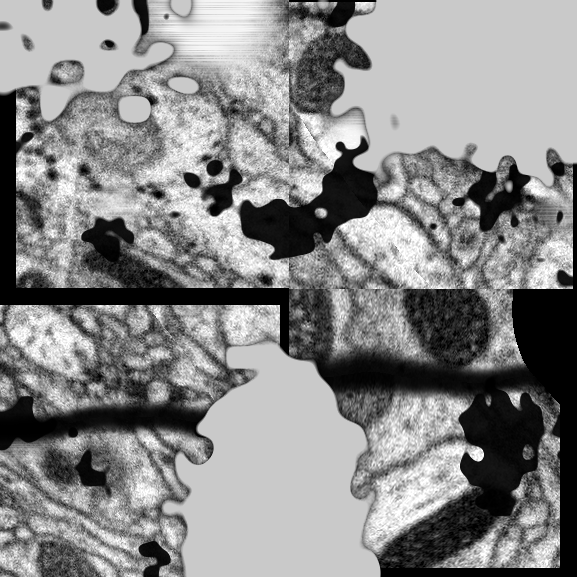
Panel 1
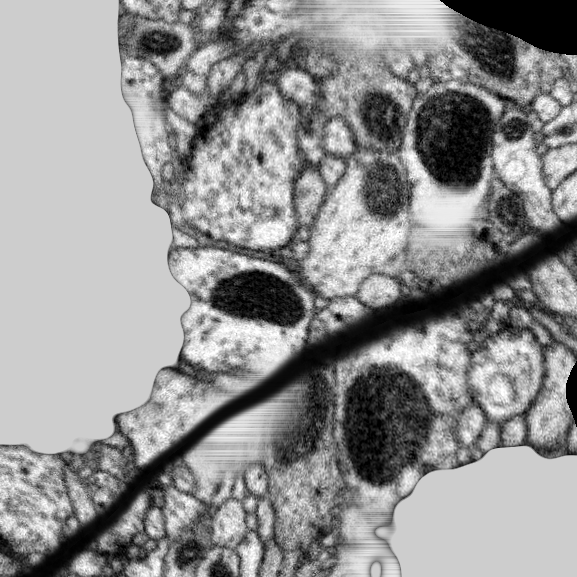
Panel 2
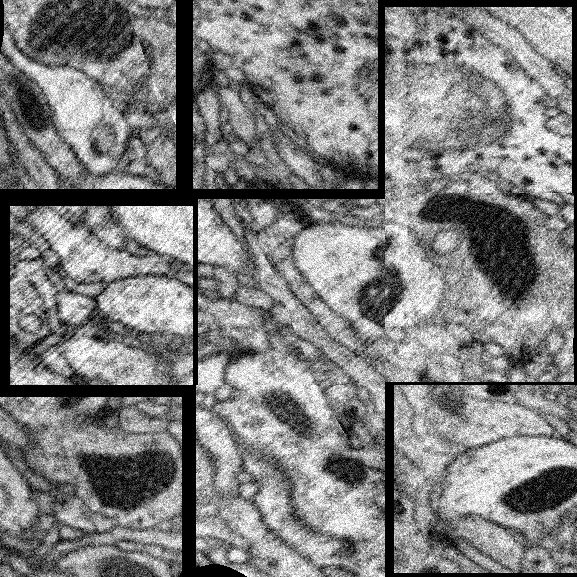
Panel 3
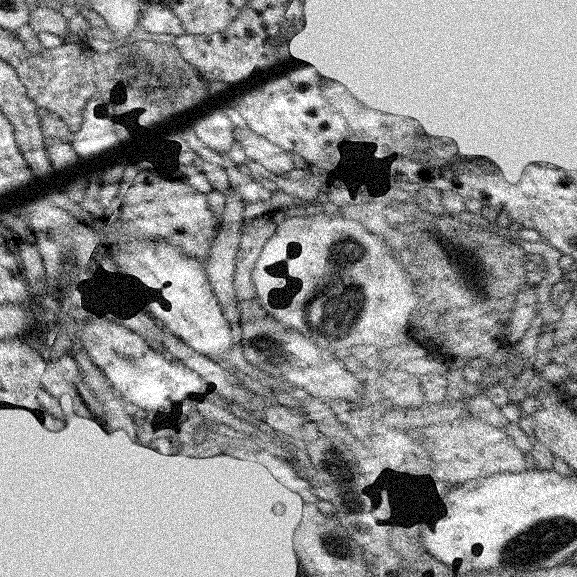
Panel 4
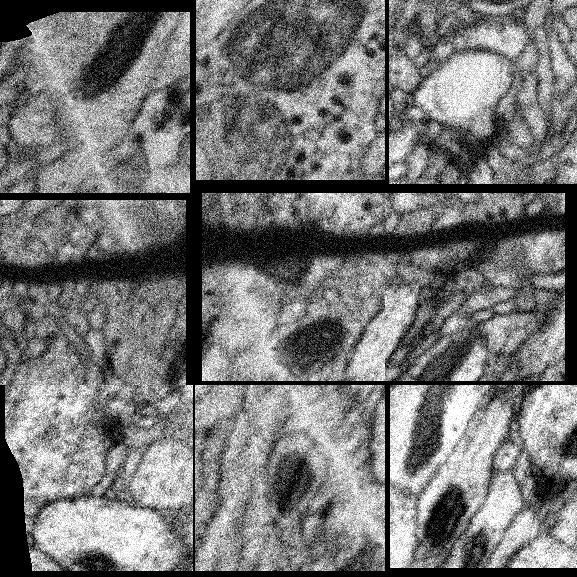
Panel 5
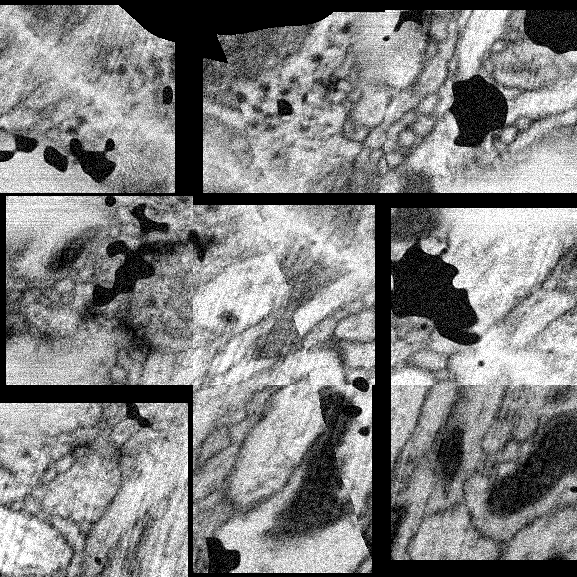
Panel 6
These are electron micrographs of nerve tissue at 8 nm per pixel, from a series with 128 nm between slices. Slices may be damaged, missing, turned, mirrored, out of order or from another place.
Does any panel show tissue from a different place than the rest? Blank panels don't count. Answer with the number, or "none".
2

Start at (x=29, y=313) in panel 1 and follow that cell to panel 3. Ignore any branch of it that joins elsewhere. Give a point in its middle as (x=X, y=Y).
(x=156, y=305)

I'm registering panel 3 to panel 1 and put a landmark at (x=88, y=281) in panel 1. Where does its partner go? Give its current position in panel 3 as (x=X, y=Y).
(x=430, y=234)

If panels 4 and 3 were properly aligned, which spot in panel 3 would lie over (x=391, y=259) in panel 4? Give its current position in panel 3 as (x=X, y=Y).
(x=419, y=243)

